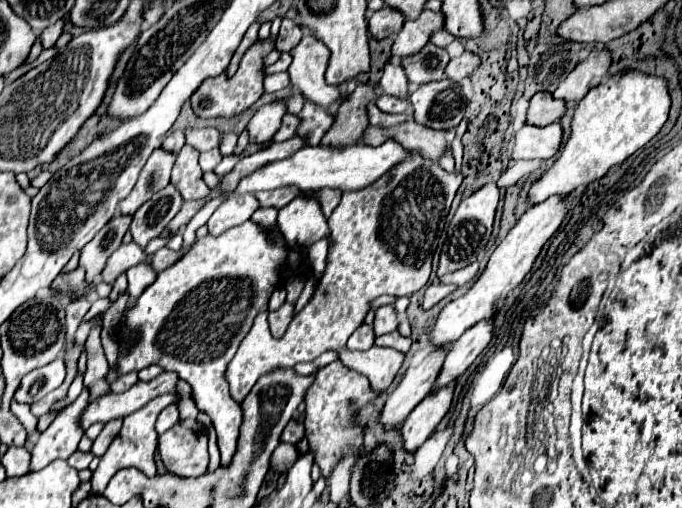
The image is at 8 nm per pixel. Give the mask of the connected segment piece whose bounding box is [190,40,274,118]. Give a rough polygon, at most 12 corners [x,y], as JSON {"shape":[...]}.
{"shape":[[270,40],[244,54],[234,78],[208,78],[190,98],[200,118],[232,118],[264,94]]}

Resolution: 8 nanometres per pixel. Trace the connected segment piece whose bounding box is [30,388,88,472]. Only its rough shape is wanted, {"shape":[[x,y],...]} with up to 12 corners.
{"shape":[[88,390],[40,434],[30,472],[76,452]]}

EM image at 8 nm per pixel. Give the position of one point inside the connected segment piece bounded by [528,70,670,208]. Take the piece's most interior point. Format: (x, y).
(618, 117)

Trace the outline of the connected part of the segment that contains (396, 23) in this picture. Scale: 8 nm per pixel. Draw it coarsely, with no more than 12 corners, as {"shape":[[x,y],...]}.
{"shape":[[382,8],[370,18],[370,34],[382,40],[400,32],[404,16]]}

